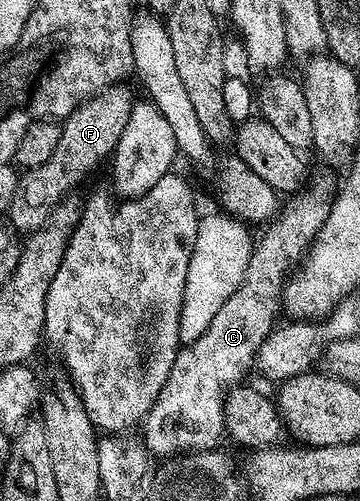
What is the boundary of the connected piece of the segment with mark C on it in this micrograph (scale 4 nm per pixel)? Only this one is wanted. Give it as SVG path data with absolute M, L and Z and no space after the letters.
M321 174L317 183L308 190L302 189L296 195L297 202L290 206L280 207L280 211L272 221L264 227L261 239L256 239L251 260L247 260L247 272L243 272L241 286L227 296L223 308L215 312L215 320L207 327L207 332L199 336L199 340L182 345L175 356L175 364L171 368L171 376L167 376L167 384L159 392L155 404L149 409L145 417L143 429L145 438L143 445L154 456L176 456L190 450L212 450L217 442L226 433L225 429L225 396L242 381L245 373L254 369L257 361L257 353L260 346L275 327L278 325L277 313L282 313L281 292L285 288L286 281L291 271L305 257L309 245L315 240L315 236L323 228L323 224L329 215L330 205L335 197L335 182L329 174Z

